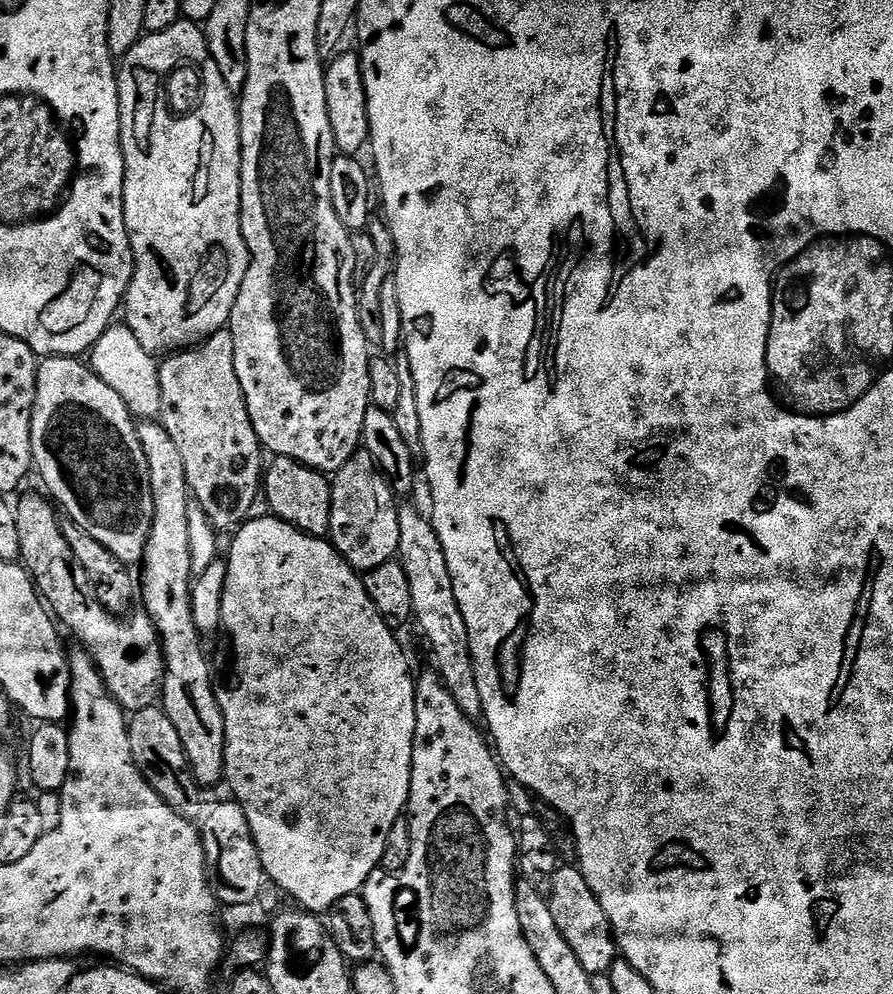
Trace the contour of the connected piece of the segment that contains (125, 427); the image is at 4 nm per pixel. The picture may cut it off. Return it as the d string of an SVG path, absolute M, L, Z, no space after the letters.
M50 356L39 361L36 401L32 407L32 462L48 487L47 495L55 501L59 511L86 530L94 542L102 542L122 563L136 566L143 561L152 525L148 467L146 454L142 454L142 442L138 442L137 421L118 393L110 390L87 363L80 363L84 362L67 356Z

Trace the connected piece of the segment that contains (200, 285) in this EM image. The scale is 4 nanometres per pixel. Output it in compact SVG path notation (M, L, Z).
M181 18L174 26L170 26L170 30L149 32L141 36L140 41L119 61L118 83L120 149L124 155L124 217L132 253L136 255L136 269L128 292L124 295L122 316L134 338L142 342L147 352L175 354L204 343L231 321L238 290L242 290L242 278L246 278L246 270L250 266L252 256L248 253L240 221L240 109L237 97L222 78L222 70L218 70L218 62L214 62L210 54L205 29L187 18Z

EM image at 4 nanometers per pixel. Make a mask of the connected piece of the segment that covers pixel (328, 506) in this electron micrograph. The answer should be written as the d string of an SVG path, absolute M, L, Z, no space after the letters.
M285 456L275 457L267 465L262 476L262 496L268 499L271 515L285 520L308 536L321 538L328 536L330 530L330 510L332 509L332 486L325 473L317 472Z

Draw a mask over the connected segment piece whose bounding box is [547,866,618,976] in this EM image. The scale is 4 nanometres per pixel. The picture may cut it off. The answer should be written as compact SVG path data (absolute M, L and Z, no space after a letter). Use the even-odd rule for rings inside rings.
M557 867L547 897L554 923L558 925L558 930L562 930L566 942L570 942L570 950L574 950L578 962L582 962L582 970L592 976L607 974L612 969L612 963L618 959L616 936L606 918L606 910L602 910L598 898L594 898L594 890L590 890L579 867Z

